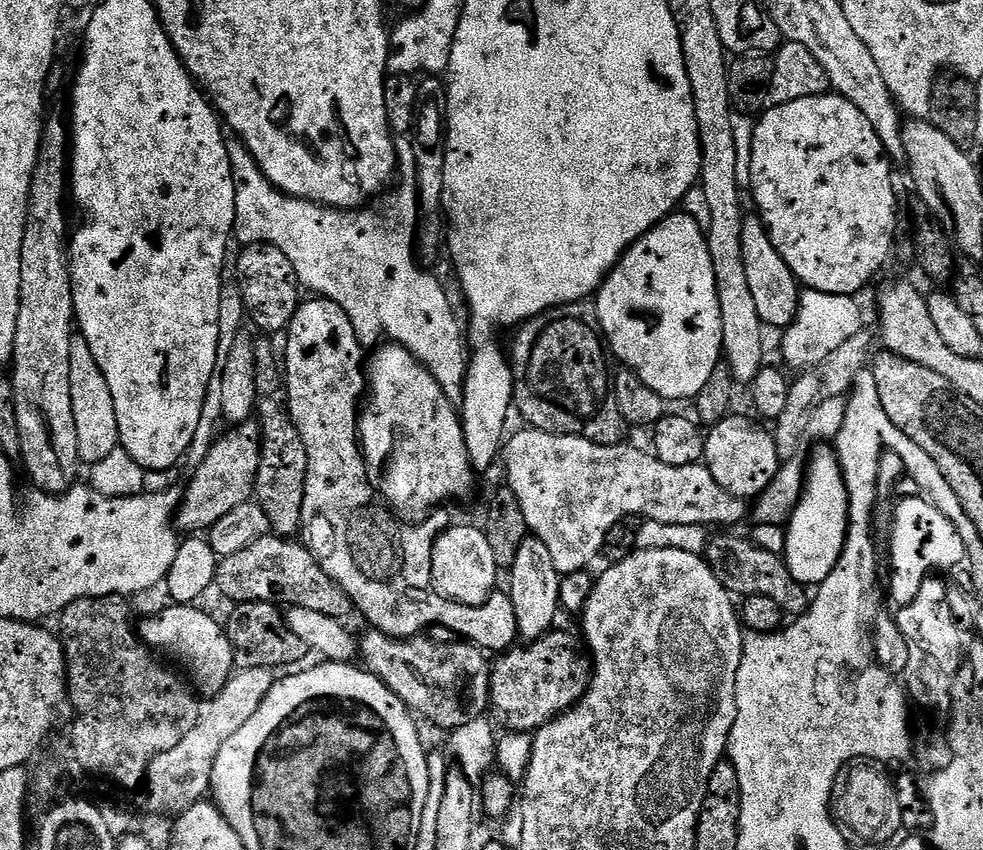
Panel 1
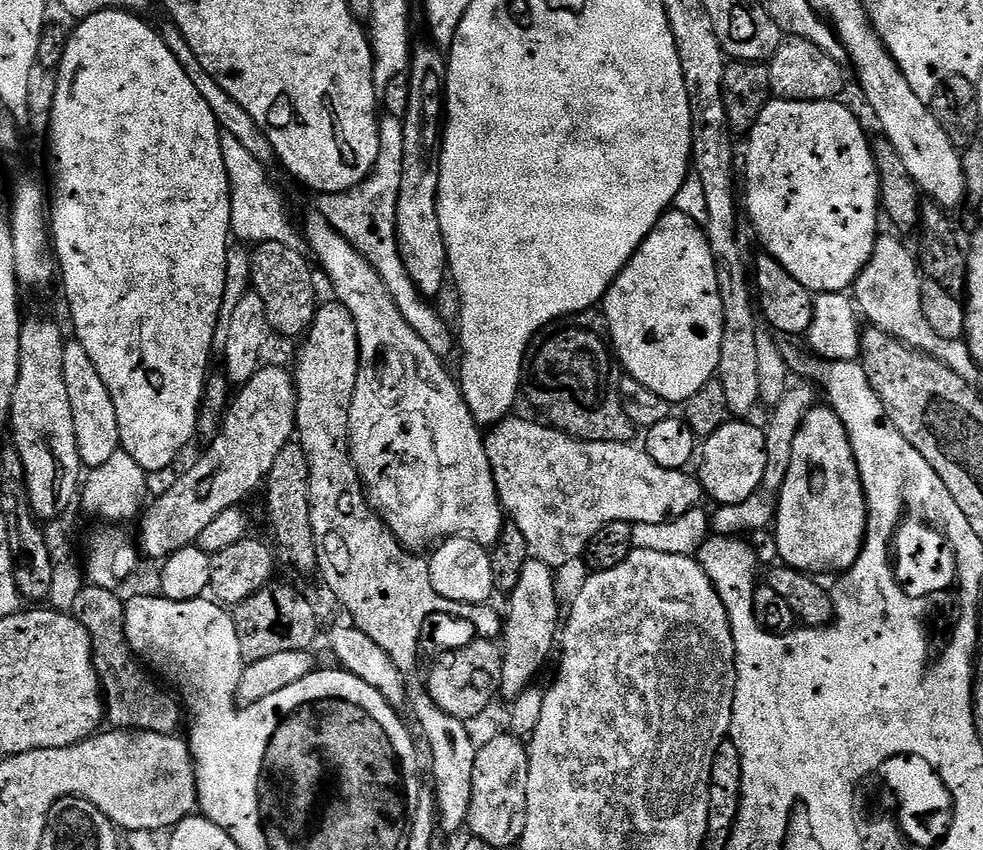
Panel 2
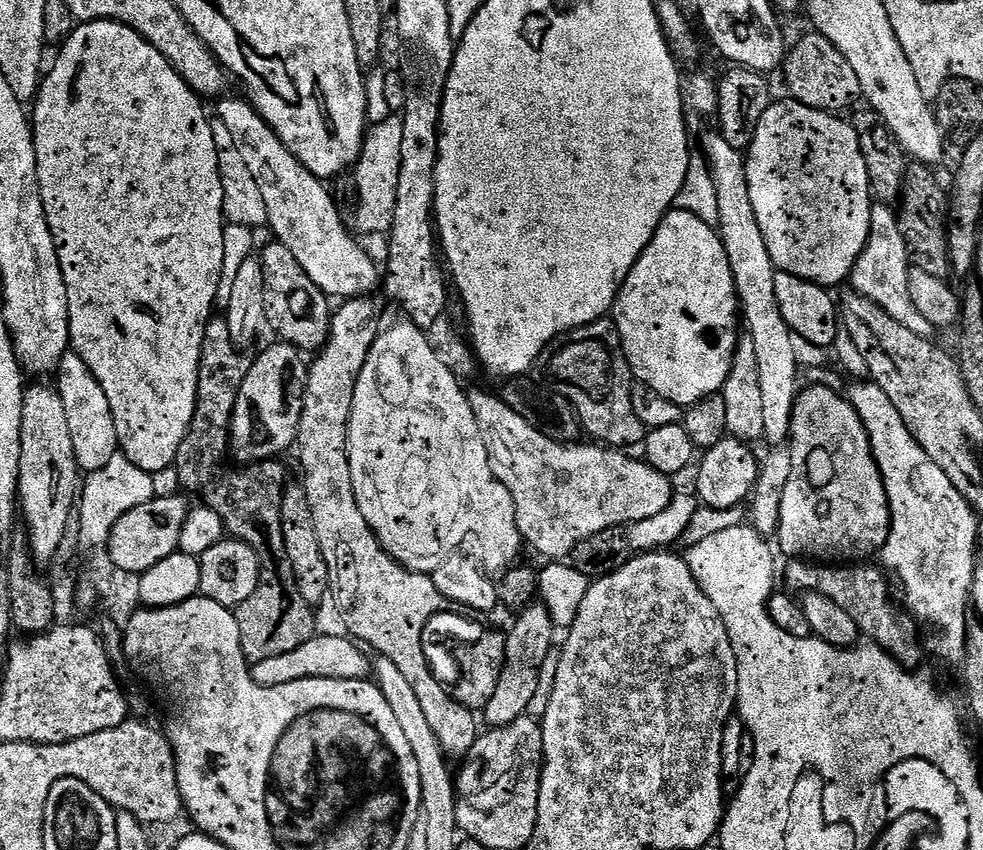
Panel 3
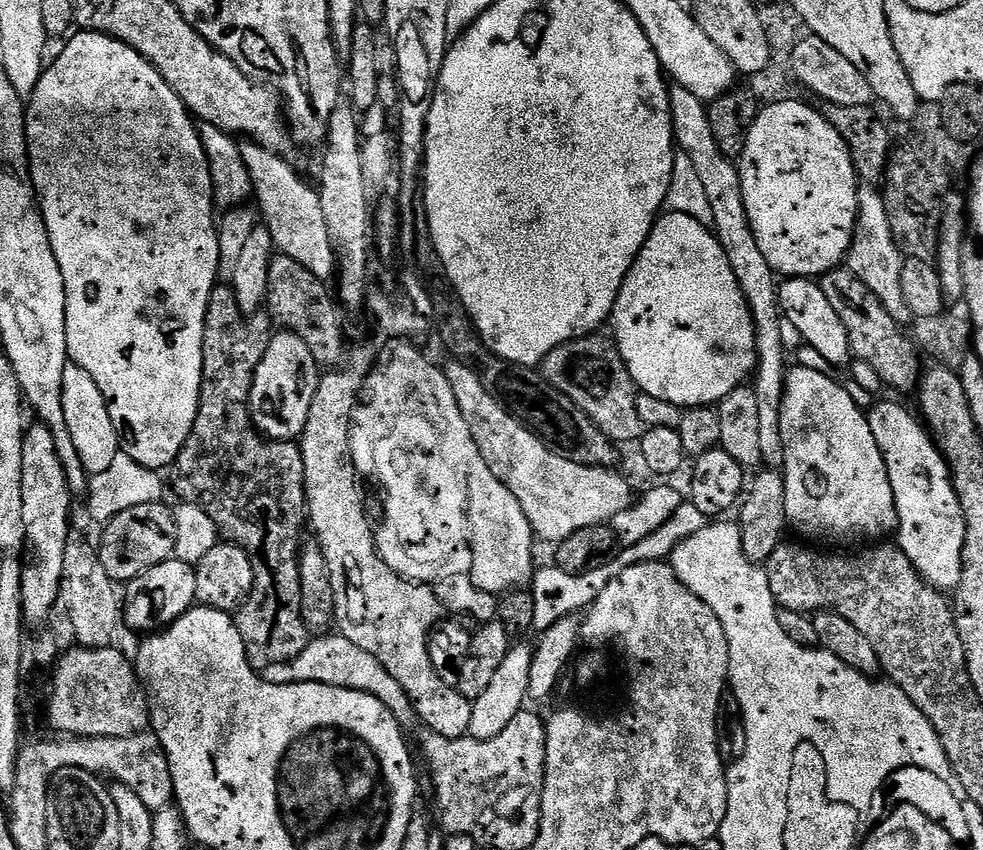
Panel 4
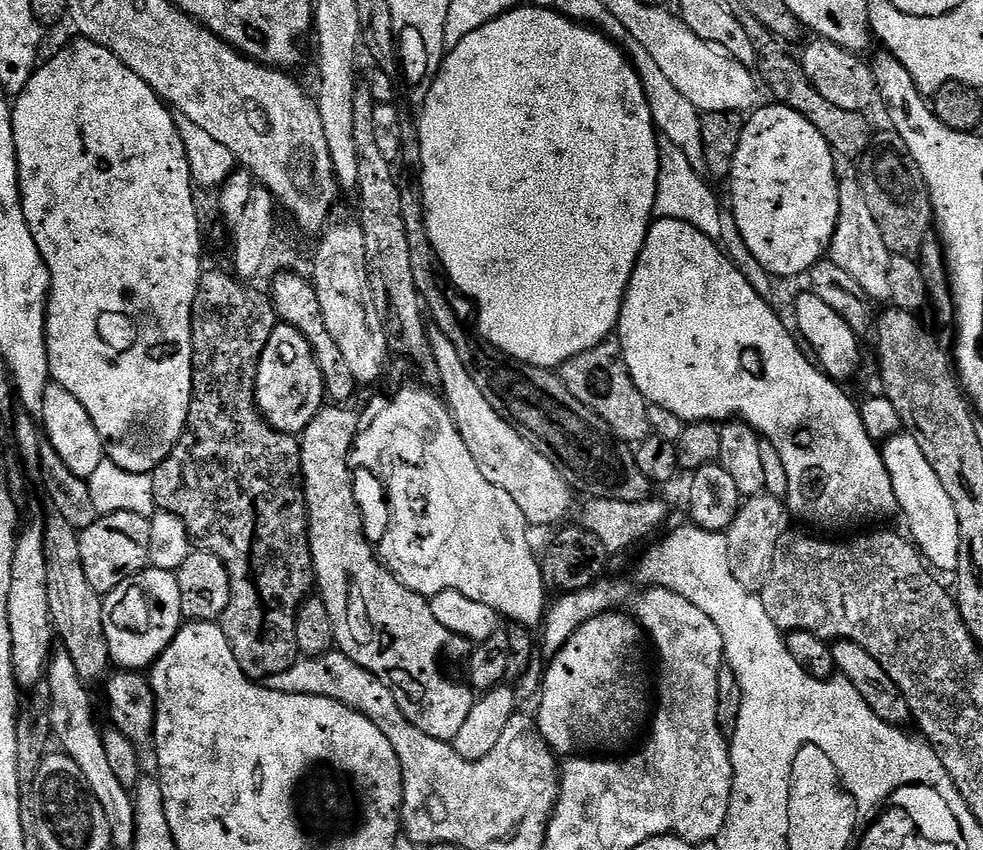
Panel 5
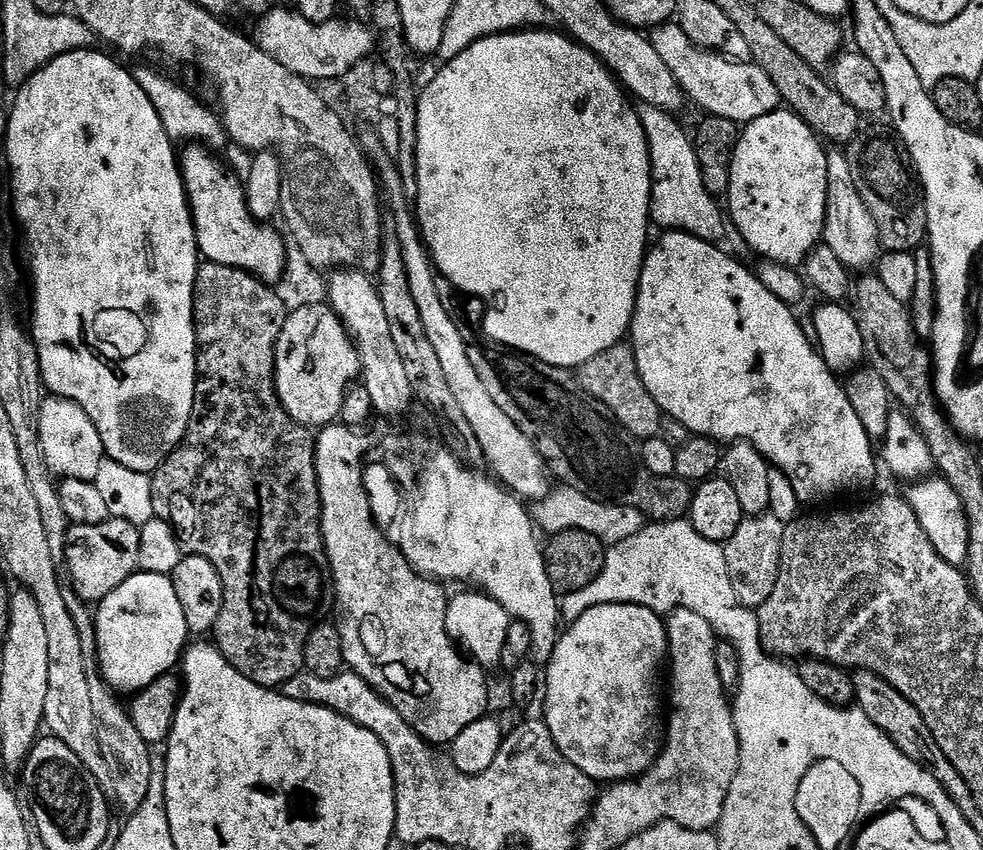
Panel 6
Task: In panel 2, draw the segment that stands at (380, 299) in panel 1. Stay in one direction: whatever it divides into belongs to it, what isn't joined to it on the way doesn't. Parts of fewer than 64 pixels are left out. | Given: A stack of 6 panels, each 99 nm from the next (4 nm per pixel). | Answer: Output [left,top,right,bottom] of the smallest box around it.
[221,115,454,358]

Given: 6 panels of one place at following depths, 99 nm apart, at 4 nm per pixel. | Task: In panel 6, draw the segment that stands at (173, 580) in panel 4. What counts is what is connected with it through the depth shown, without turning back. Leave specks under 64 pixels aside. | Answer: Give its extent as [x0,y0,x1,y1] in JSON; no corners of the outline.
[94,570,190,693]

